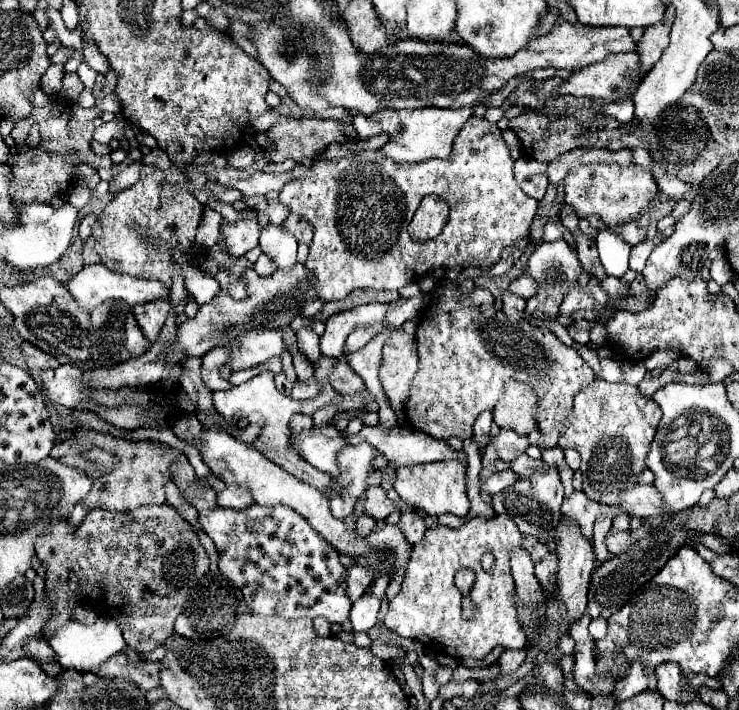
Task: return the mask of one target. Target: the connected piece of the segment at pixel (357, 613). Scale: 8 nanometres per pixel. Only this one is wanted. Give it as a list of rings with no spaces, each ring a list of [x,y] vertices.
[[[363,594],[351,608],[351,624],[355,632],[367,632],[377,624],[377,614],[381,608],[381,598],[375,594]]]

